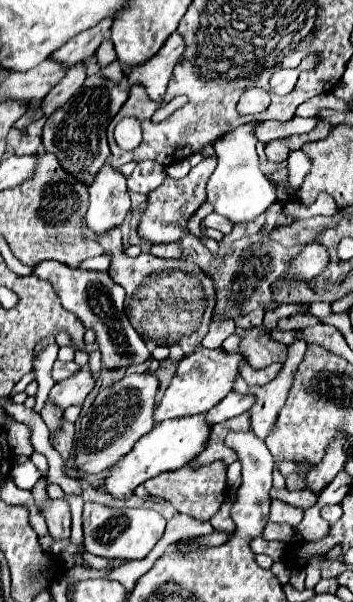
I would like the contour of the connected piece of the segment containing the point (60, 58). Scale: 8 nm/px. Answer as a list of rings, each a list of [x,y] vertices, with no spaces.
[[[104,18],[98,26],[76,34],[72,40],[68,40],[64,46],[60,46],[56,52],[52,52],[50,58],[64,66],[72,66],[76,62],[90,58],[96,52],[96,48],[100,46],[102,36],[106,34],[106,30],[110,30],[110,26],[112,26],[112,18]]]

